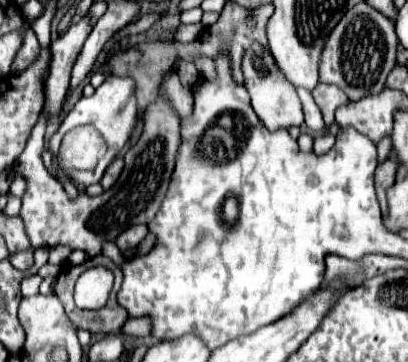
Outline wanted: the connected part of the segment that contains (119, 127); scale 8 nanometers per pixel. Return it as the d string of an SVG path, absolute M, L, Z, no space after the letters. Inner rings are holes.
M107 76L105 82L95 90L93 96L89 98L81 98L73 110L63 118L61 126L57 128L57 132L49 138L49 150L53 154L57 154L59 150L59 142L63 138L63 134L75 126L83 126L83 124L91 124L95 126L101 136L105 138L107 142L107 154L105 158L97 164L95 170L69 170L67 176L73 180L73 182L79 182L83 186L91 186L91 184L97 184L105 172L105 168L115 160L115 156L119 154L119 150L123 148L123 144L127 144L131 132L133 132L133 126L135 126L135 116L137 116L137 106L135 106L135 82L131 78L119 78L119 76Z

